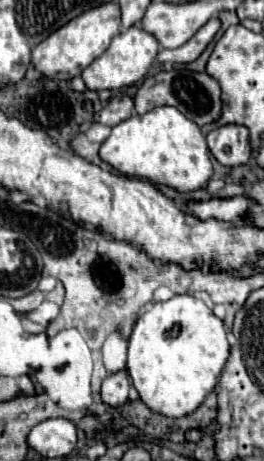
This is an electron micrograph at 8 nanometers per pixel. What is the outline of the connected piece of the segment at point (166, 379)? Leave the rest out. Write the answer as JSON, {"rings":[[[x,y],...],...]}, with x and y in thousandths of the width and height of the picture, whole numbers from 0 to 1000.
{"rings":[[[712,638],[568,659],[523,685],[485,742],[485,811],[530,868],[576,894],[644,907],[727,898],[773,872],[871,772],[848,698],[765,651]]]}

